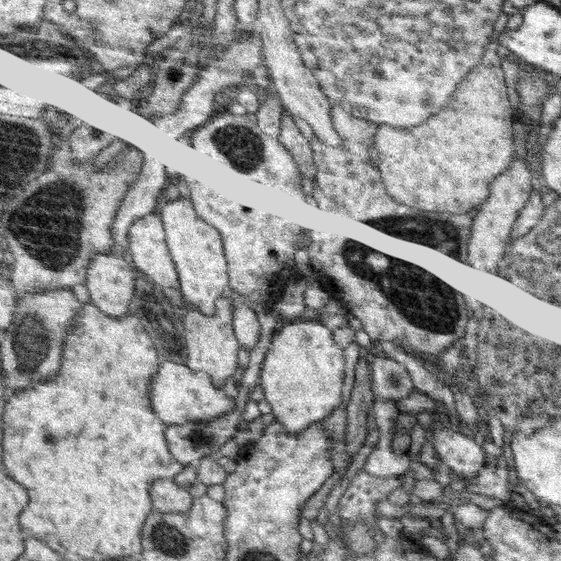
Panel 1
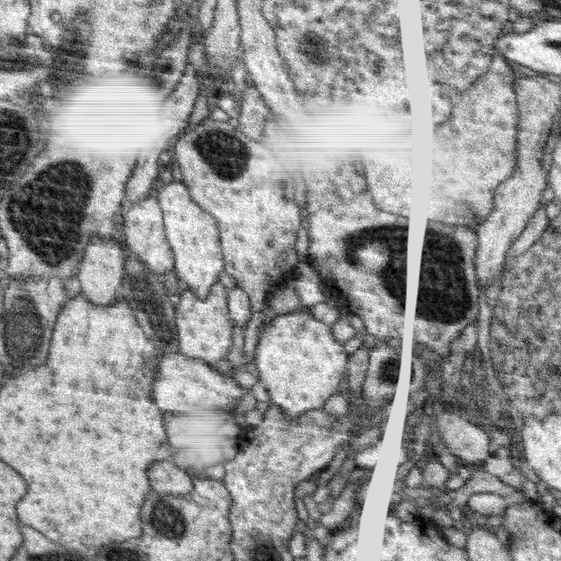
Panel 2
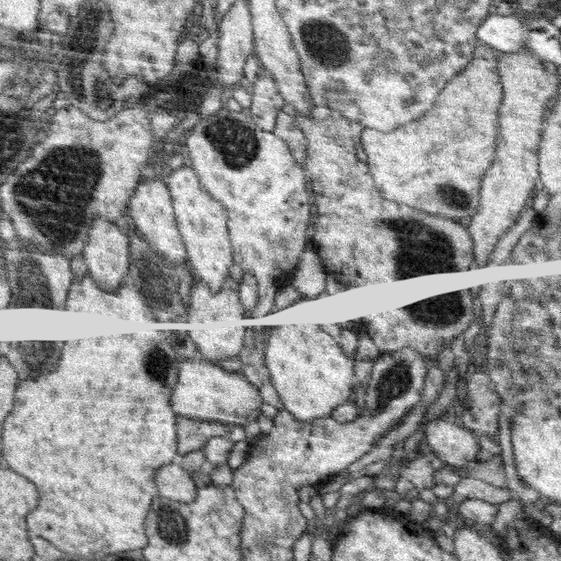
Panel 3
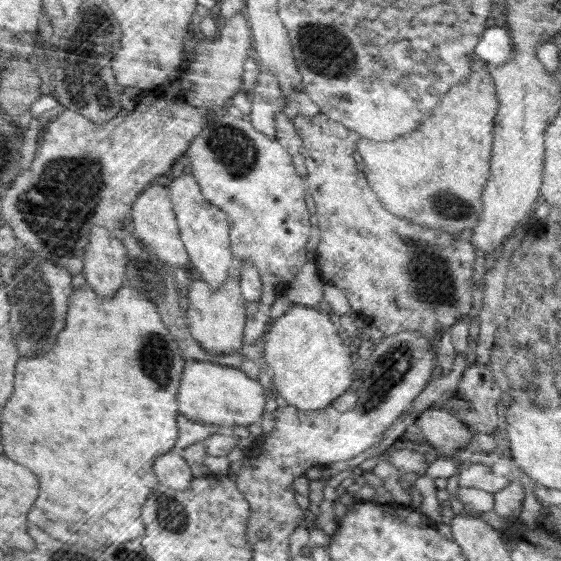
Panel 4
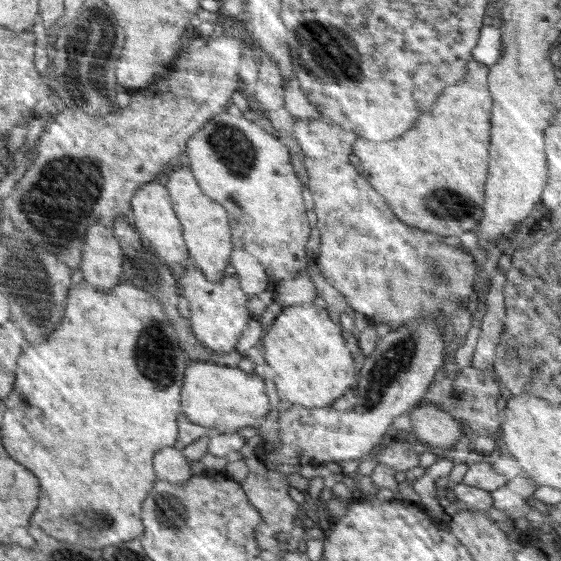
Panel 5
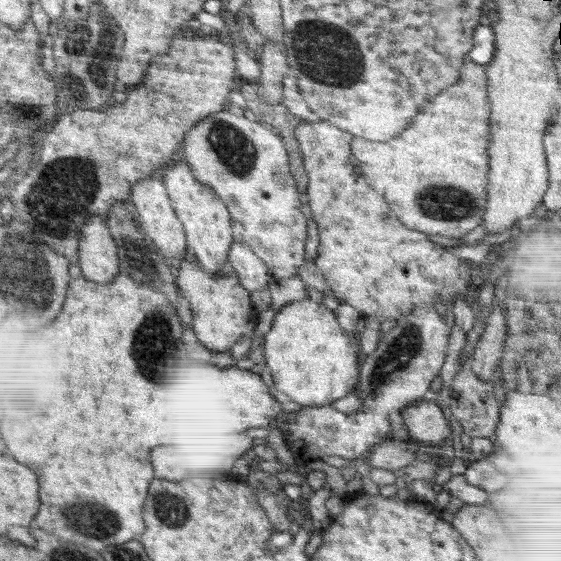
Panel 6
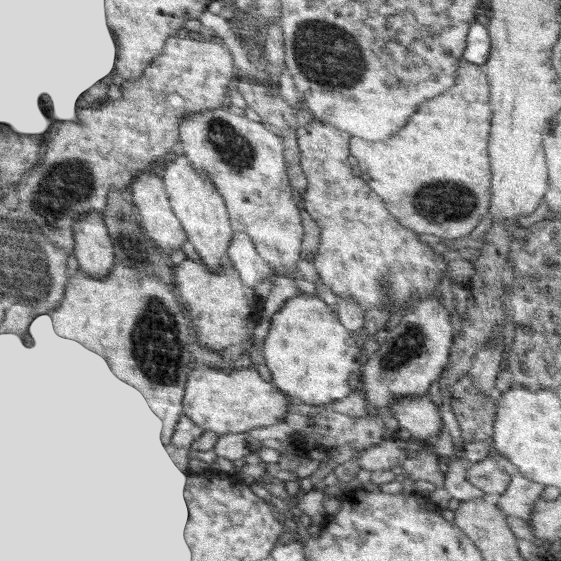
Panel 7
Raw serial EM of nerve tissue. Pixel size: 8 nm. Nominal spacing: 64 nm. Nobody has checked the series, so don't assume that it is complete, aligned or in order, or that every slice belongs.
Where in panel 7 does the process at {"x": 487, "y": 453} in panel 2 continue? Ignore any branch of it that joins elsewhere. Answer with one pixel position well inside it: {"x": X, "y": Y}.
{"x": 419, "y": 416}

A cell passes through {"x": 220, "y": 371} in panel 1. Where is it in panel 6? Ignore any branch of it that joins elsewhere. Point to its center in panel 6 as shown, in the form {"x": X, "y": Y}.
{"x": 222, "y": 314}

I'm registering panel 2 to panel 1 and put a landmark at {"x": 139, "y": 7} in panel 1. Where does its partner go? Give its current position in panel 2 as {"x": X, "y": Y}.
{"x": 122, "y": 16}

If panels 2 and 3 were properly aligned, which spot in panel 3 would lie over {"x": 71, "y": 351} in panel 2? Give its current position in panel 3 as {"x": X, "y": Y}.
{"x": 84, "y": 362}

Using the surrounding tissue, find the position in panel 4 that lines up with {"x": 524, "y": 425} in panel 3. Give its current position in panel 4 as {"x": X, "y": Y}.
{"x": 524, "y": 419}

